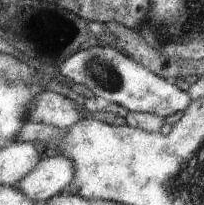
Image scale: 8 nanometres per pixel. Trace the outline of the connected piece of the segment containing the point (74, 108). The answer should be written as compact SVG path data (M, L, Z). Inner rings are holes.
M48 90L39 91L34 107L28 113L28 121L44 123L56 129L64 129L78 123L84 117L82 100L74 96L63 96Z

